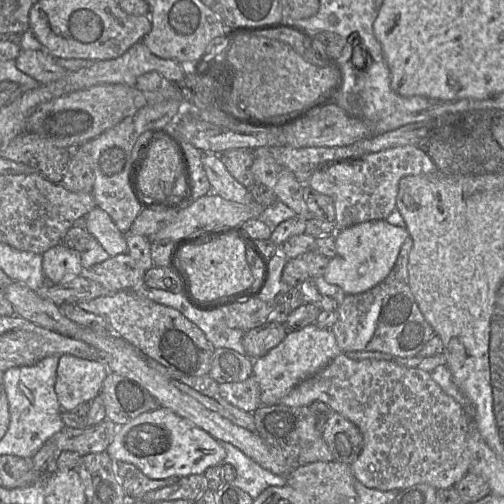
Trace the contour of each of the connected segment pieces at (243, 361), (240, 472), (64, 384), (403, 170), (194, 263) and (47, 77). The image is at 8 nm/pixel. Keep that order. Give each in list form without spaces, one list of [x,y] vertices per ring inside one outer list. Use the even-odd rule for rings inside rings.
[[[217,348],[208,376],[218,384],[243,382],[252,375],[253,361],[232,349]]]
[[[222,445],[226,451],[223,463],[236,469],[236,477],[230,484],[249,494],[253,500],[268,487],[282,487],[286,484],[286,478],[264,469],[233,445]]]
[[[69,354],[60,356],[55,392],[62,410],[72,412],[84,402],[91,403],[99,395],[108,373],[102,361]]]
[[[416,145],[389,148],[362,157],[331,163],[309,178],[307,185],[329,196],[335,206],[338,228],[368,221],[386,219],[396,207],[399,181],[409,175],[431,174],[437,171],[432,159]]]
[[[223,235],[201,245],[186,245],[178,253],[177,263],[190,280],[190,290],[200,302],[248,290],[253,274],[246,260],[246,247],[236,235]]]
[[[22,50],[14,60],[17,68],[37,80],[47,84],[62,78],[67,72],[46,51]]]

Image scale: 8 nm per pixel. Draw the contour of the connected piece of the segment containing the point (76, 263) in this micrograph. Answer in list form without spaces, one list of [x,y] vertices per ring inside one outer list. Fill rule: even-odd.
[[[58,244],[43,255],[43,273],[47,283],[68,282],[83,273],[81,253]]]

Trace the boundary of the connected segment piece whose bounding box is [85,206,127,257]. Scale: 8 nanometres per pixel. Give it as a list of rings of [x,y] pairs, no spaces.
[[[95,206],[85,216],[86,230],[98,241],[110,257],[127,253],[126,236],[101,208]]]

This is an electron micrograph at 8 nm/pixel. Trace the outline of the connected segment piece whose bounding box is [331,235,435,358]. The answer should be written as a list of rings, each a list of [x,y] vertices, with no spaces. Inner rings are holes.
[[[410,235],[404,241],[396,263],[388,276],[361,294],[346,294],[331,328],[342,353],[376,351],[397,357],[413,357],[435,334],[424,318],[409,286],[408,259],[413,246]]]

